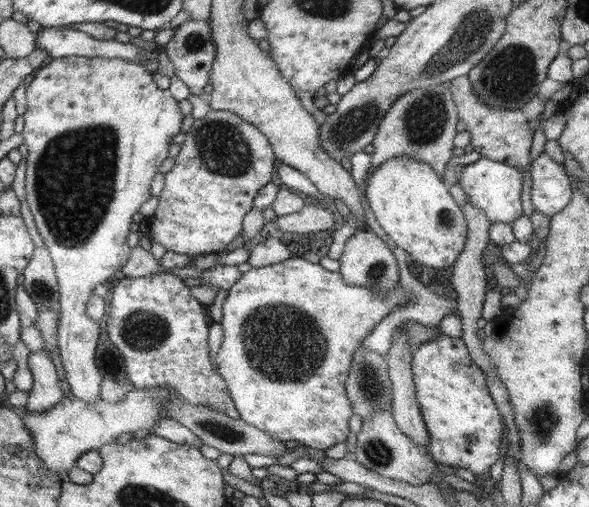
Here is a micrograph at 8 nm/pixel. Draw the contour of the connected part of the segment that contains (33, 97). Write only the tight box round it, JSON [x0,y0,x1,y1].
[22,57,182,403]

